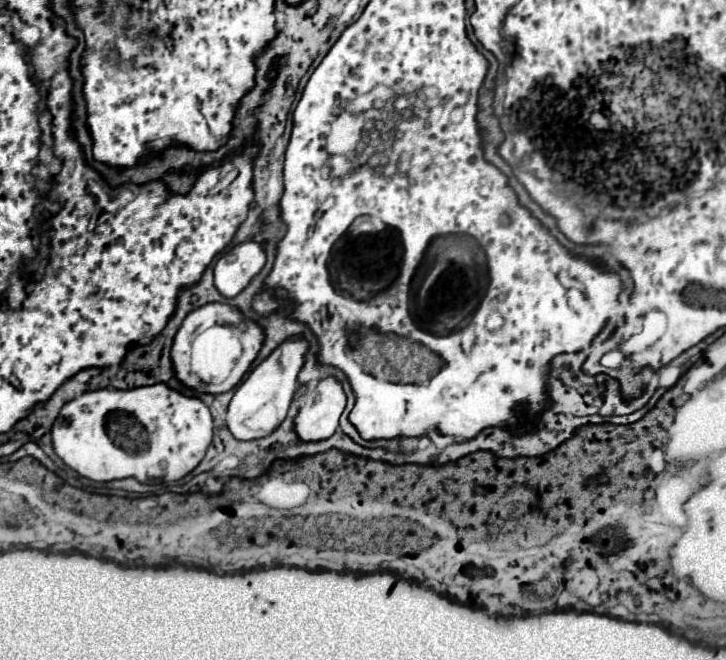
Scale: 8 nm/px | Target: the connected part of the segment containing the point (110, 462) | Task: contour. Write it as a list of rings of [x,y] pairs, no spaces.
[[[165,383],[135,387],[129,391],[85,391],[85,395],[63,405],[51,427],[54,452],[65,461],[65,465],[91,481],[113,481],[125,477],[135,477],[139,483],[149,483],[153,479],[163,479],[167,483],[179,481],[201,463],[211,437],[213,421],[209,407],[201,399],[185,397]]]

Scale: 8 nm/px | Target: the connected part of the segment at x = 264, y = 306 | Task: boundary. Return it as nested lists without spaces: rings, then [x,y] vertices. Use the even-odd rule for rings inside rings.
[[[265,291],[265,293],[261,293],[261,295],[255,297],[253,309],[255,309],[257,313],[261,313],[261,315],[269,315],[269,313],[273,313],[273,311],[277,309],[277,303],[271,299],[269,291]]]

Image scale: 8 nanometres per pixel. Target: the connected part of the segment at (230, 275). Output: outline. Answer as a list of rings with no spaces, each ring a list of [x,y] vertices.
[[[249,237],[219,257],[215,263],[215,287],[221,295],[235,297],[251,283],[251,279],[265,267],[265,245],[265,241]]]

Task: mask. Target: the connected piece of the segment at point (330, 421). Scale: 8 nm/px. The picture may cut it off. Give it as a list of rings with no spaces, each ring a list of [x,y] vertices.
[[[333,375],[321,379],[295,417],[299,439],[319,441],[331,437],[339,427],[339,417],[345,405],[347,397],[339,379]]]

